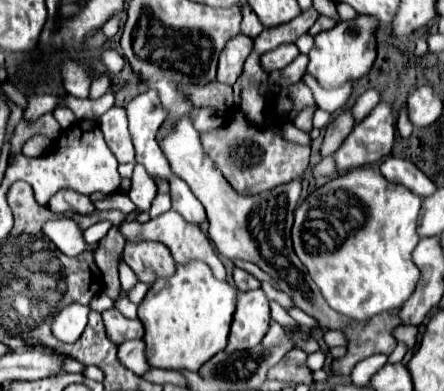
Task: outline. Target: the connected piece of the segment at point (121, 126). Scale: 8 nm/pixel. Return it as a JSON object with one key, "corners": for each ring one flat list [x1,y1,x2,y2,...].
{"corners":[[112,106,102,118,100,118,100,128,104,132,106,144,116,156,118,162,134,162,134,146,132,138,128,132,128,122,126,122,126,112,118,106]]}

